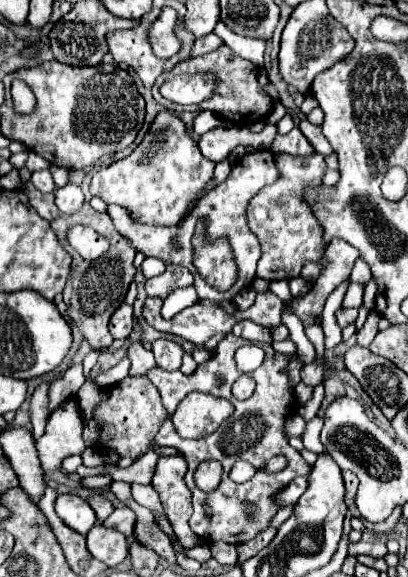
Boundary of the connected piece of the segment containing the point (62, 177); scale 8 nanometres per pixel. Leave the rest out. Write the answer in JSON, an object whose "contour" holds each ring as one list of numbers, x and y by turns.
{"contour":[[50,167,50,173,52,173,52,177,54,177,54,183,56,189,60,189,60,187,66,187,66,183,70,183,70,171,66,171,64,167]]}

